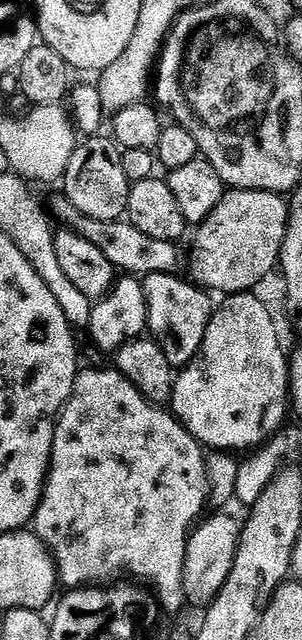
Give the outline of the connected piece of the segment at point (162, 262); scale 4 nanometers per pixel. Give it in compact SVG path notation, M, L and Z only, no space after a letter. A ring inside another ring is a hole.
M59 193L57 197L49 202L49 209L52 216L68 229L72 229L74 233L87 239L89 243L94 243L95 247L99 247L103 255L107 256L113 266L120 272L129 274L130 276L146 277L151 274L174 274L179 265L178 246L171 241L154 239L151 235L146 235L128 220L105 221L91 219L90 216L83 215L82 212L74 207L69 197Z

